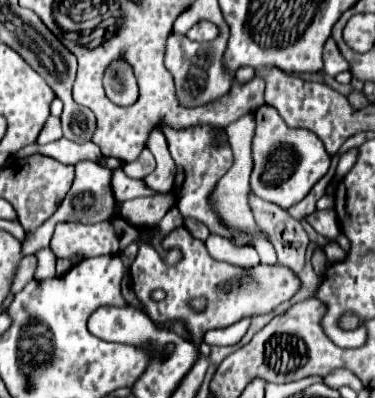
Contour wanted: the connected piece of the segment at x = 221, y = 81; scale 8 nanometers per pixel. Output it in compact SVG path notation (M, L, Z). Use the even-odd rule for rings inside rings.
M215 24L215 26L219 28L219 36L215 40L211 40L211 44L191 42L187 36L181 36L177 32L171 32L171 36L167 38L165 66L175 76L177 96L179 96L179 102L185 106L207 104L207 102L227 94L231 88L231 76L227 76L227 68L223 68L223 52L227 48L229 28L227 28L227 24ZM199 50L201 50L201 70L199 70Z

